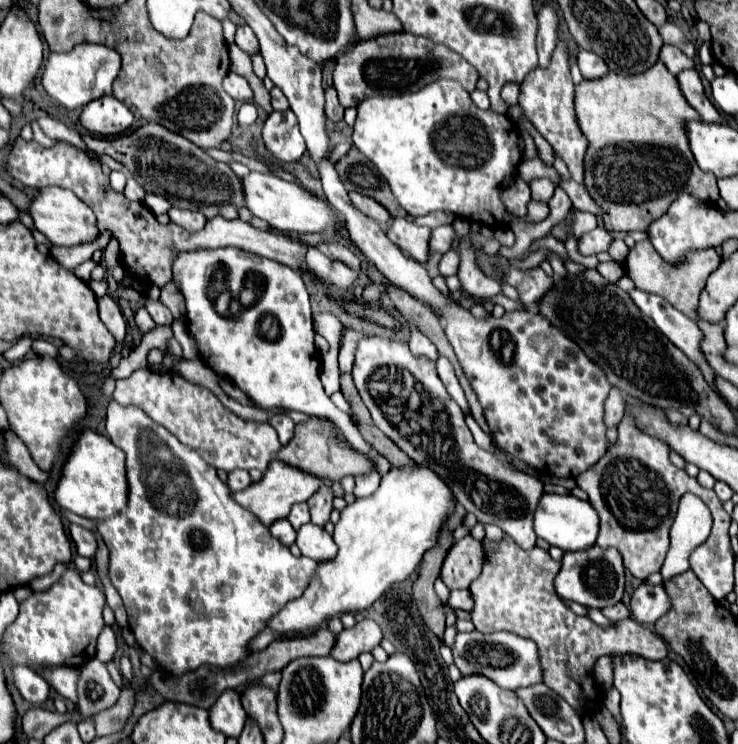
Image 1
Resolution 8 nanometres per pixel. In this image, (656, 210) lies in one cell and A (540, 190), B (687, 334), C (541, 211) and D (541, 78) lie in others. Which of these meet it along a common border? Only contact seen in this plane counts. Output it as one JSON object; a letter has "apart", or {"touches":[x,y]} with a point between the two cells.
{"A":"apart","B":"apart","C":"apart","D":{"touches":[581,132]}}

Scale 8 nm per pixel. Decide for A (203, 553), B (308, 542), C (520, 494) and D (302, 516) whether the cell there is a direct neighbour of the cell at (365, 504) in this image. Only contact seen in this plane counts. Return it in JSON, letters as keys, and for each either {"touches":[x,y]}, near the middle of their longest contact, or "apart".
{"A":{"touches":[295,599]},"B":{"touches":[335,553]},"C":{"touches":[440,477]},"D":"apart"}

